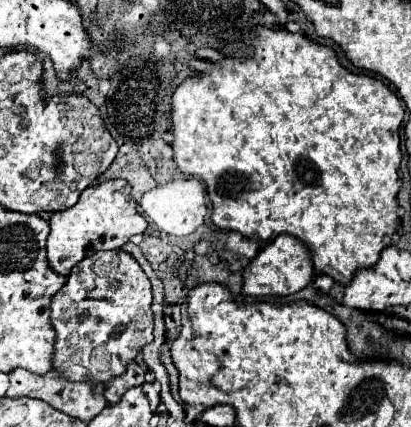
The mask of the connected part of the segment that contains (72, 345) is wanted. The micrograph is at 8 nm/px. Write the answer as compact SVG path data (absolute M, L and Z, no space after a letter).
M98 251L82 259L70 275L66 285L52 297L50 321L56 331L52 351L52 369L68 381L98 381L108 383L122 375L126 365L152 341L152 285L136 259L126 251Z

